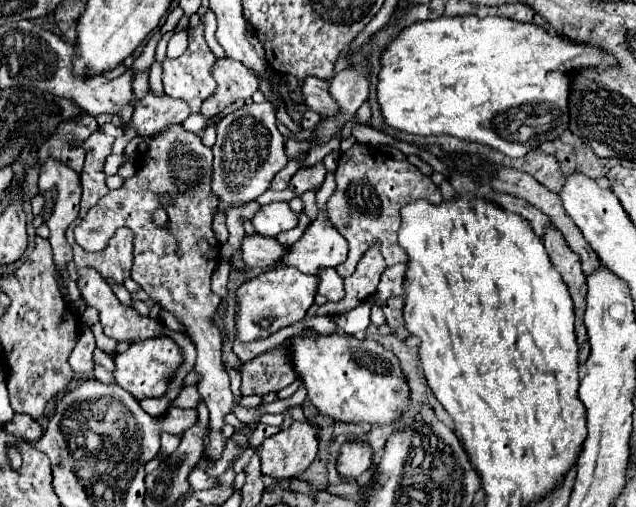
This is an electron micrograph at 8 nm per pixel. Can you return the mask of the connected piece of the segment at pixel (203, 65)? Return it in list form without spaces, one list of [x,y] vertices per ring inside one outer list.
[[[200,22],[200,26],[196,26],[192,30],[192,36],[190,36],[190,46],[186,49],[184,54],[176,59],[166,58],[166,46],[168,46],[168,40],[170,40],[172,32],[166,32],[162,34],[160,42],[158,42],[158,48],[156,48],[156,60],[164,64],[164,72],[162,72],[162,82],[164,82],[164,92],[172,98],[184,98],[188,100],[192,112],[198,112],[200,104],[204,98],[208,98],[214,90],[216,90],[216,82],[212,78],[212,64],[216,62],[216,56],[212,54],[212,50],[208,48],[206,40],[204,40],[204,26]]]

